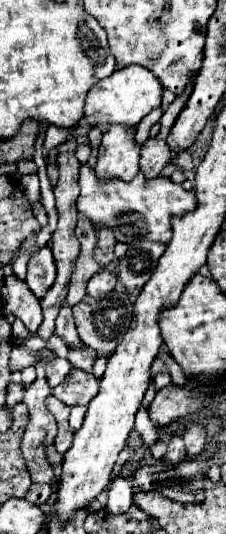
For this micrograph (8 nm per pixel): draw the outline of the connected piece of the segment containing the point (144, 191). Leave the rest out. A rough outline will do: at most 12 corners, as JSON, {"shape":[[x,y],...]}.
{"shape":[[81,164],[77,212],[125,244],[171,240],[195,192],[163,176],[99,180]]}

